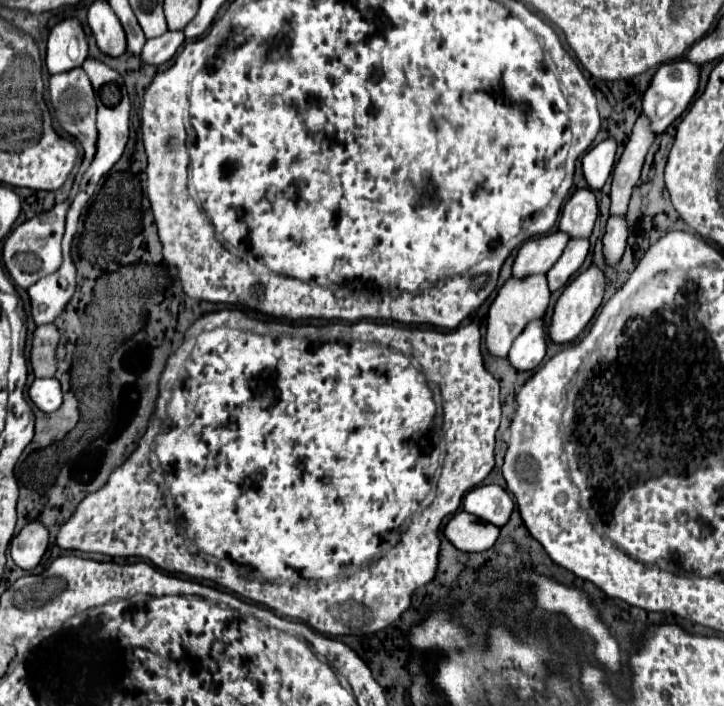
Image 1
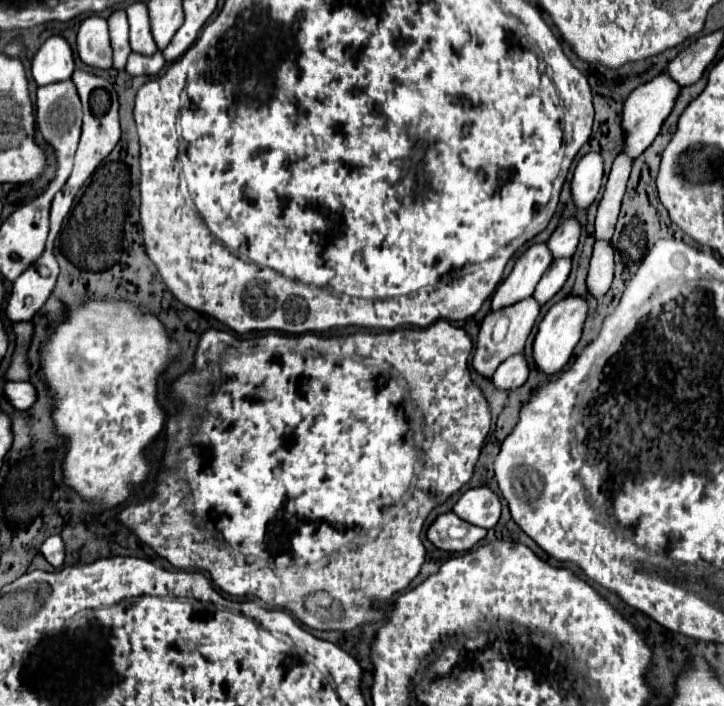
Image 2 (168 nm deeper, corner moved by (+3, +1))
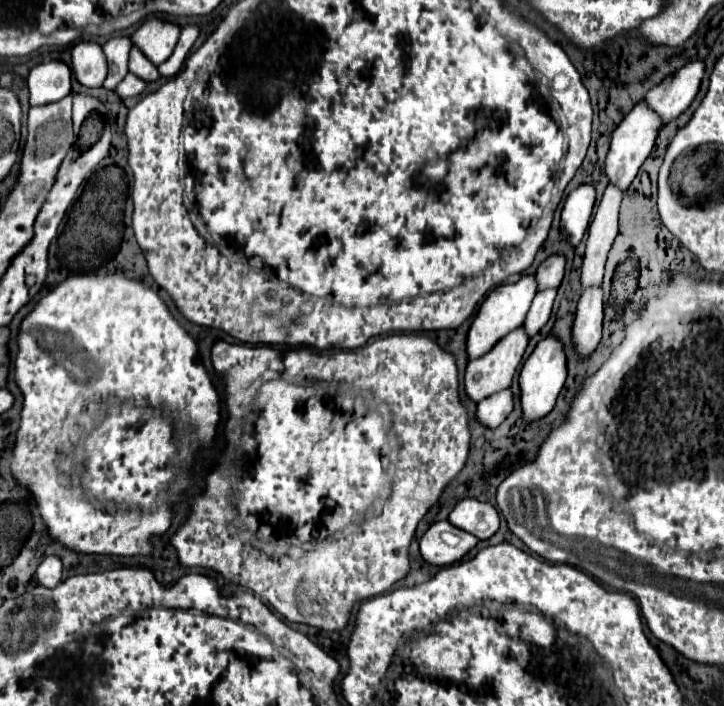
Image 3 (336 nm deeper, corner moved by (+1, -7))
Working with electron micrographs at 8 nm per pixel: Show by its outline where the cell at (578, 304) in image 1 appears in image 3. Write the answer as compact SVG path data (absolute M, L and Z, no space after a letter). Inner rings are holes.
M552 332L552 334L548 334L544 340L538 342L538 346L536 346L534 352L528 356L528 360L524 362L522 372L520 372L520 390L522 390L520 402L522 402L524 420L532 422L532 420L536 420L536 418L546 416L546 414L554 408L554 402L556 402L556 398L558 398L564 382L566 382L566 376L568 376L568 366L566 366L564 344L562 344L562 340Z

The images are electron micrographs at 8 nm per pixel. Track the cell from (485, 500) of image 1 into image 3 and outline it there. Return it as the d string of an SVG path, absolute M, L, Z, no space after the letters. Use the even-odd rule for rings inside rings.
M476 498L460 500L456 508L450 512L448 520L456 528L466 530L480 540L494 536L500 528L500 512L492 504L480 502Z

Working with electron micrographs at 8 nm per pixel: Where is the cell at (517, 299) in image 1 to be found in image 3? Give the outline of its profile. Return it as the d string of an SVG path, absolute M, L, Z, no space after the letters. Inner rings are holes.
M518 326L494 344L486 354L468 362L464 386L474 402L484 400L488 394L502 390L512 384L518 364L522 362L524 350L528 346L528 334L524 326Z

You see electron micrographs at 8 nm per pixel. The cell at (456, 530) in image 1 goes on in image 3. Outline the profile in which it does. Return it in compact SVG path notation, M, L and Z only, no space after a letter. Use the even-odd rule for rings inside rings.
M448 520L432 524L420 540L420 554L434 566L460 562L478 544L478 538L452 526Z

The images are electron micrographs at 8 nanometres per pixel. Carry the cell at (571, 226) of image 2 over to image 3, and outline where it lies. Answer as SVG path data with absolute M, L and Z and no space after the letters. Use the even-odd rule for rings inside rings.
M552 254L548 256L536 270L536 280L538 280L538 290L560 286L566 270L566 256L562 254Z

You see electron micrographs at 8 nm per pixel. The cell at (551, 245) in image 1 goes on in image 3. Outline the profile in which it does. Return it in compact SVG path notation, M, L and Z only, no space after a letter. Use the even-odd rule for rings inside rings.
M522 276L516 284L504 284L504 286L494 288L490 292L490 296L482 302L482 306L480 306L472 326L470 326L470 332L468 332L468 358L472 360L472 358L478 358L478 356L486 354L492 348L492 344L496 344L500 338L504 338L516 326L522 326L536 292L538 292L538 286L536 286L534 276Z

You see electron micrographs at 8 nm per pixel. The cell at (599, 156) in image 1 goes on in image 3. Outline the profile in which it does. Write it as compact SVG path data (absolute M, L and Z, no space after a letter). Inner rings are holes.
M592 182L580 184L566 198L566 204L562 208L562 234L574 246L578 246L588 228L594 202L596 202L596 188Z

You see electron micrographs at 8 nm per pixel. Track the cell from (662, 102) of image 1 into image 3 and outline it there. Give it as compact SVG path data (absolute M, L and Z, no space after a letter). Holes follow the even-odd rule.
M640 100L630 110L630 114L626 114L626 118L618 124L618 128L612 134L610 152L606 156L606 174L608 174L610 182L620 186L622 190L626 190L630 186L630 182L636 178L640 166L644 164L644 160L650 156L660 128L662 128L662 118L650 106L646 106L644 100Z

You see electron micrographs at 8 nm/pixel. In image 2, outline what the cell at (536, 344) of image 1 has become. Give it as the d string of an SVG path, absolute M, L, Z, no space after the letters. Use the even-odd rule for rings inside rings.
M514 354L498 366L498 370L492 376L492 382L498 390L510 392L510 390L520 388L526 382L528 372L530 370L528 370L528 364L524 360L524 354Z

